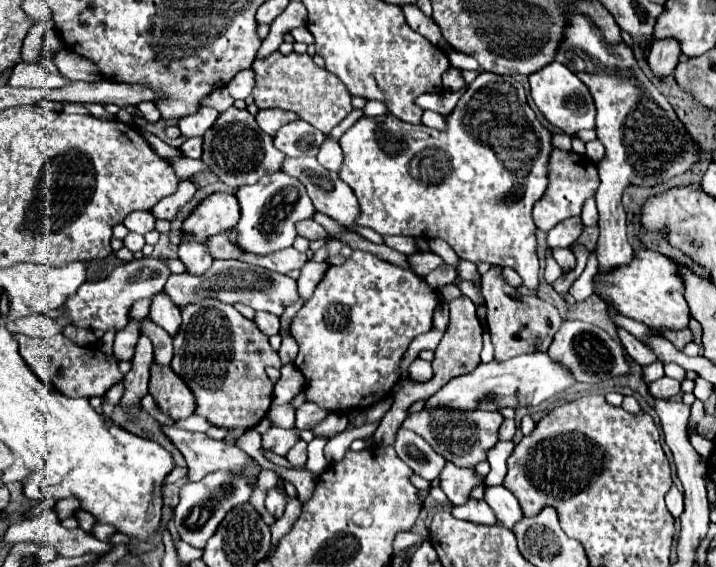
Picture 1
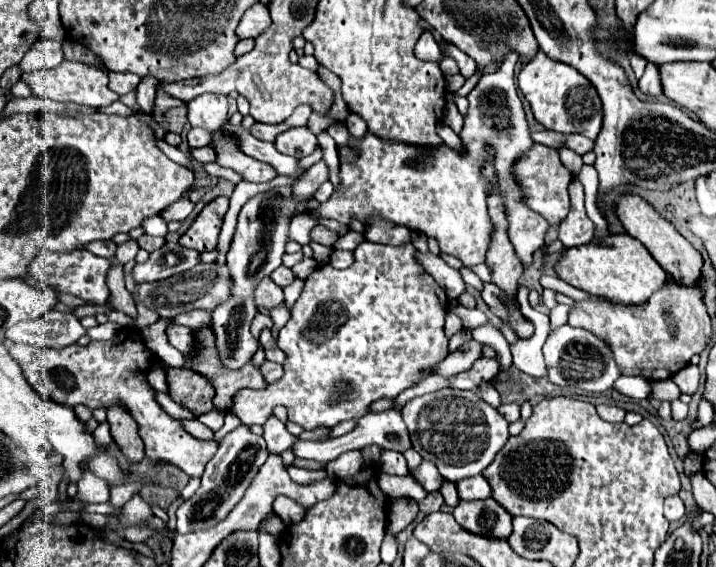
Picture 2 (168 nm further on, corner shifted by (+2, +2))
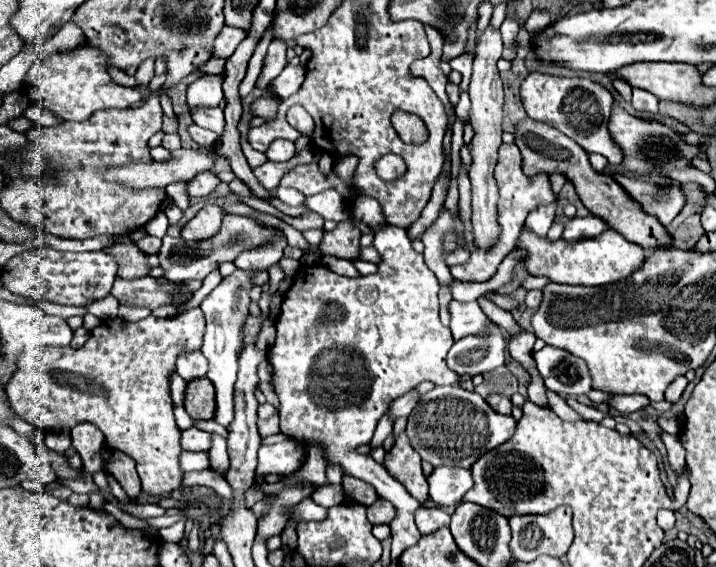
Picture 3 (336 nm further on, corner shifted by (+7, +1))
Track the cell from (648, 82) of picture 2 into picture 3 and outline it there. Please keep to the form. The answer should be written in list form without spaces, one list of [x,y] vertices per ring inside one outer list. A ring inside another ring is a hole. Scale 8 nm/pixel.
[[[634,89],[632,91],[632,105],[634,105],[636,111],[658,113],[658,97],[654,97],[652,93],[648,93],[644,89]]]

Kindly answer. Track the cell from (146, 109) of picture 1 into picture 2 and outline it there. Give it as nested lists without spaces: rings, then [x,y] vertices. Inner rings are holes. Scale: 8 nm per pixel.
[[[145,76],[145,78],[141,78],[141,82],[137,86],[137,102],[139,102],[141,110],[147,114],[153,110],[157,84],[159,84],[159,80],[155,76]]]

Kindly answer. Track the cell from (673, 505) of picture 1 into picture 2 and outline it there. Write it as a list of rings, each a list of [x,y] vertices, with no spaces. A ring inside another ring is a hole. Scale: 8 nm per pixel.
[[[669,496],[669,498],[665,500],[665,518],[667,518],[669,522],[677,522],[677,520],[681,520],[683,516],[685,516],[685,506],[683,506],[681,498],[679,498],[679,496]]]

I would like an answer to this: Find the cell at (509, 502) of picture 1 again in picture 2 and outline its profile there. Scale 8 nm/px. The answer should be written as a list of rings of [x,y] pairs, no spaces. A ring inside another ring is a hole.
[[[473,476],[473,478],[459,480],[455,486],[457,486],[457,494],[459,494],[461,502],[483,500],[483,498],[491,496],[491,486],[487,484],[487,480],[483,476]]]

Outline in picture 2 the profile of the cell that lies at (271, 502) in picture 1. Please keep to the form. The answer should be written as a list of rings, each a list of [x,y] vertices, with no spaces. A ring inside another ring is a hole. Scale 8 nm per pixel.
[[[277,496],[275,502],[273,502],[273,512],[283,520],[283,524],[289,528],[289,524],[297,524],[297,520],[303,520],[305,518],[305,512],[307,508],[297,504],[295,500],[291,498],[285,498],[285,496]]]

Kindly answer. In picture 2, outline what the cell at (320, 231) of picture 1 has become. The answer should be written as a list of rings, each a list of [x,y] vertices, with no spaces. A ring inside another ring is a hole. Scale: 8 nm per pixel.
[[[319,224],[311,230],[311,240],[313,240],[313,242],[319,242],[319,244],[323,244],[323,246],[333,246],[337,238],[339,238],[339,234],[335,234],[335,232],[327,230],[325,226],[319,226]]]

